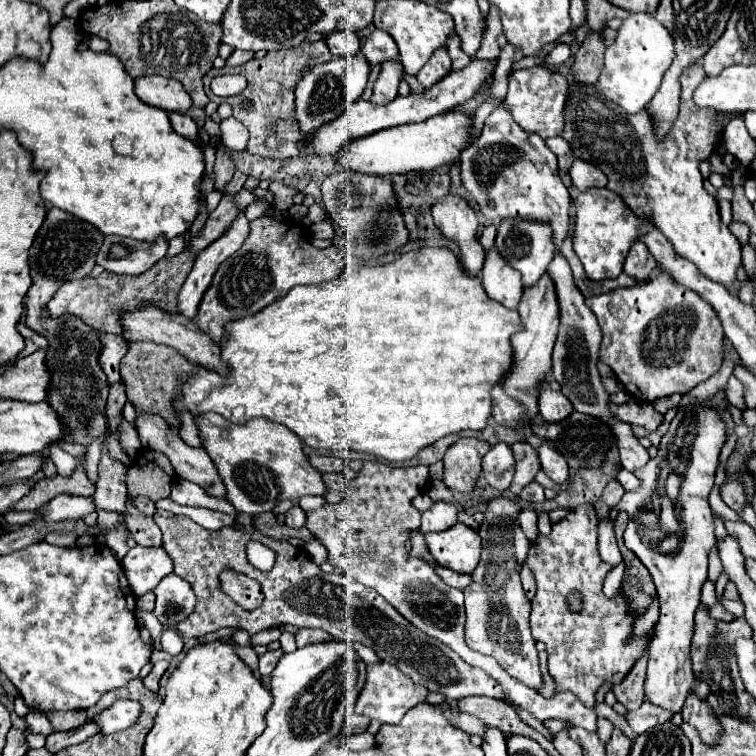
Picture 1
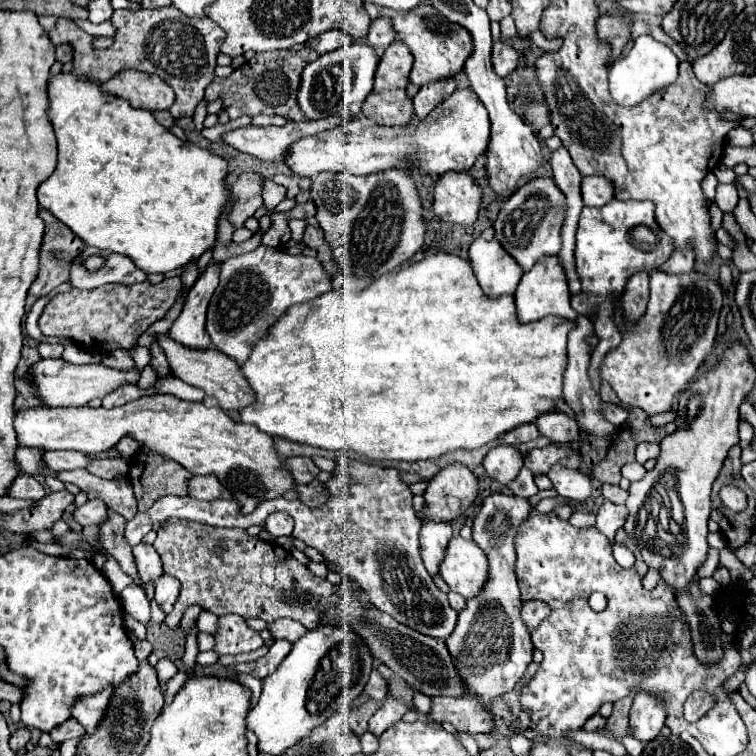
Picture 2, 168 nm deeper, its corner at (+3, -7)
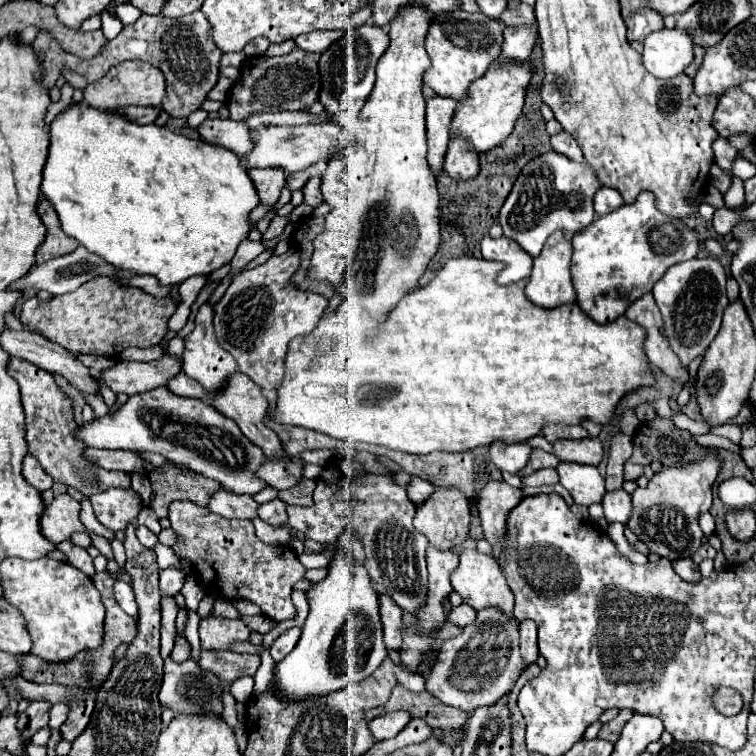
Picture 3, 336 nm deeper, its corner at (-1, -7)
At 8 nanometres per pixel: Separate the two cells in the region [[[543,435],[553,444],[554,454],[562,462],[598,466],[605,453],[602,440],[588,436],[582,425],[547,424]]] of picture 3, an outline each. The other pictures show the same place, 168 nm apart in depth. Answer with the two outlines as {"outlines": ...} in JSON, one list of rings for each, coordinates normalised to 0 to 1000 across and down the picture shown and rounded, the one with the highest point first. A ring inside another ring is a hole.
{"outlines":[[[[724,561],[718,566],[718,575],[724,585],[733,587],[746,581],[769,582],[769,579],[776,579],[779,573],[770,562]]],[[[780,577],[769,582],[738,582],[733,585],[731,594],[739,610],[765,611],[780,616],[791,616],[800,599],[796,582]]]]}

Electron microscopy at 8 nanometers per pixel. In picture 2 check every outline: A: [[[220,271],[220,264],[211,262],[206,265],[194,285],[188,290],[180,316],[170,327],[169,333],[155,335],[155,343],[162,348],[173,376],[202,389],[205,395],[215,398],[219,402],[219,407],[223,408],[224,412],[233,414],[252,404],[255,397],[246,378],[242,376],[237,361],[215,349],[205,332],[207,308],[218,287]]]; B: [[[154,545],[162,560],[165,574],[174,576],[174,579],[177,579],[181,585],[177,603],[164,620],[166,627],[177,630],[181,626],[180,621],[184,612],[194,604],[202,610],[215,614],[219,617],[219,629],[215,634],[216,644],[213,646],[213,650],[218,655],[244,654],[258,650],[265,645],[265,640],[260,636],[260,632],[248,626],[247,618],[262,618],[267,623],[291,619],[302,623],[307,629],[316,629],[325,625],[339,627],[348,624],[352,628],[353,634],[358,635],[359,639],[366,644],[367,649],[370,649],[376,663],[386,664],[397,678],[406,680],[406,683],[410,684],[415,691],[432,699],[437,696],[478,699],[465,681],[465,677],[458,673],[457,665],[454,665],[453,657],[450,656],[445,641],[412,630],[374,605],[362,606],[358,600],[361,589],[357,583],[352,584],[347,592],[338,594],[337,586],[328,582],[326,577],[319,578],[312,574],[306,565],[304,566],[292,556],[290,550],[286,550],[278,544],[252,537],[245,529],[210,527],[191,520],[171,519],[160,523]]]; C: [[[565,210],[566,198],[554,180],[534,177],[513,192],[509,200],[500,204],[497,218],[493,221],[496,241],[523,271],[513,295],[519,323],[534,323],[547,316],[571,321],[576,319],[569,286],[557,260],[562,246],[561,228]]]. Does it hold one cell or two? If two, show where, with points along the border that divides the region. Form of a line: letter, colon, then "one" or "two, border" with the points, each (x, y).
A: two, border (168, 333), (184, 345), (214, 349)
B: two, border (219, 617), (233, 612), (239, 613), (246, 618)
C: two, border (556, 256), (551, 255), (541, 258), (529, 270), (523, 273)

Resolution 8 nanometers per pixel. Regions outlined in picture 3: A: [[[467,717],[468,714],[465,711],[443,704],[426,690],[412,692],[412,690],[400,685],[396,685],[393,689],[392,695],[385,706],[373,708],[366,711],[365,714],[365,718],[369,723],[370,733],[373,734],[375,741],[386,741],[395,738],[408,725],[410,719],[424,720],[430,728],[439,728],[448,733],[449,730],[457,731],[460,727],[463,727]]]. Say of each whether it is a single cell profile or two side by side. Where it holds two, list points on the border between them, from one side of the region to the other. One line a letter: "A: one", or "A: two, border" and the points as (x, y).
A: two, border (411, 718), (405, 710), (400, 709), (382, 712), (368, 722)

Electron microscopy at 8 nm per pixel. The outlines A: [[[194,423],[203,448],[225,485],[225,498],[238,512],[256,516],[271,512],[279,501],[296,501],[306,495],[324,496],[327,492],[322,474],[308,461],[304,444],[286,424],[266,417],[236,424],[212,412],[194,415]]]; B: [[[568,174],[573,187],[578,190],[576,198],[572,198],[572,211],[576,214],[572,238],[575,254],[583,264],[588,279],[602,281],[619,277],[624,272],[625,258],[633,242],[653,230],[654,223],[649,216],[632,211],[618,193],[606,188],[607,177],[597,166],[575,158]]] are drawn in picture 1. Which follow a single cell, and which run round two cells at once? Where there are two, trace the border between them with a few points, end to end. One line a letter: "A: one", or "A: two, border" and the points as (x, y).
A: one
B: two, border (605, 188), (594, 187), (578, 192)

